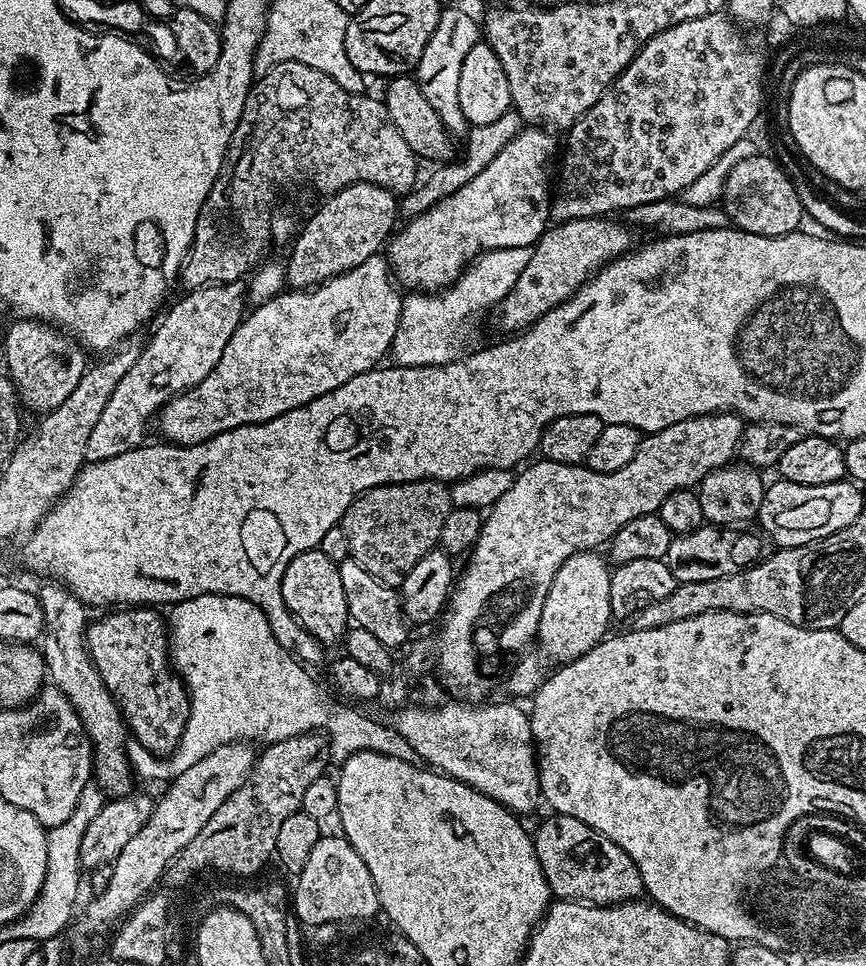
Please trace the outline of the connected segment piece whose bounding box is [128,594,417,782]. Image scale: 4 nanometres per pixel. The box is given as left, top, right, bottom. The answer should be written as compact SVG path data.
M202 594L195 596L189 600L184 600L180 604L171 605L170 611L167 613L166 624L170 629L170 664L177 676L184 682L184 687L188 689L188 717L186 724L182 730L180 744L174 751L168 753L167 756L156 756L150 750L146 750L146 746L135 742L128 744L128 760L132 764L133 773L137 777L140 776L144 780L164 780L163 782L171 782L178 774L182 774L182 770L190 770L190 766L195 766L198 762L202 762L202 758L206 758L206 754L214 754L214 750L218 750L218 746L226 746L237 742L257 742L261 740L261 745L267 746L272 743L282 742L286 738L294 738L295 735L306 735L308 733L319 733L321 730L323 735L327 737L326 748L336 759L336 762L343 762L350 759L354 754L359 752L373 752L374 754L386 754L393 756L399 760L417 759L415 750L410 746L410 742L406 742L406 738L402 738L399 731L394 726L388 728L384 724L379 724L376 720L367 720L362 713L359 712L359 707L348 706L352 708L339 708L336 704L327 704L324 701L324 696L320 693L320 688L316 685L316 680L311 676L309 669L301 664L288 649L283 648L281 644L274 638L274 634L270 630L270 622L266 618L266 614L254 602L250 602L246 598L238 598L237 596L223 596L222 594Z

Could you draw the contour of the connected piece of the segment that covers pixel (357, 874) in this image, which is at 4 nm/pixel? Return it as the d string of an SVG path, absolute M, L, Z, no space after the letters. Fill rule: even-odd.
M321 835L314 850L310 850L310 858L306 858L306 866L295 877L296 892L294 888L290 904L301 925L343 926L347 920L372 920L380 912L378 890L374 878L370 878L370 870L366 870L366 862L358 858L358 850L343 835L335 835Z

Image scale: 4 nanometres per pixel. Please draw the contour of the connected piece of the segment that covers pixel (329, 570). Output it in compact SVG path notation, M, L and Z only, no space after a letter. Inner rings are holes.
M312 548L308 552L298 554L286 566L286 574L282 574L282 598L286 606L294 614L294 618L304 627L307 632L314 634L314 638L325 646L343 641L344 633L350 627L350 617L346 606L346 593L342 590L342 578L340 577L340 566L335 564L326 554L322 554L319 548Z

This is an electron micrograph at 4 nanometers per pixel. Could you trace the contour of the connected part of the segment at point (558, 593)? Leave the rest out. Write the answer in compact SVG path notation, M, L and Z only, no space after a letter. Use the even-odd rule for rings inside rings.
M596 550L575 552L554 574L550 594L542 605L542 618L538 622L538 644L544 647L543 655L556 662L571 662L589 652L593 646L609 635L608 623L614 620L610 610L610 578L605 557Z

